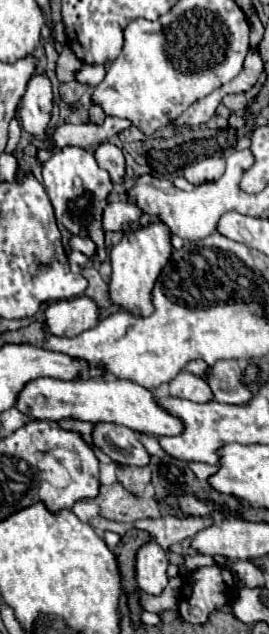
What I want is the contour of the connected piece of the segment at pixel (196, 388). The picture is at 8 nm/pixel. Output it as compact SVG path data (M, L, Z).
M181 371L169 383L169 395L189 399L195 403L205 403L205 401L213 399L213 393L211 393L211 387L207 385L207 381L203 377L189 373L189 371Z

